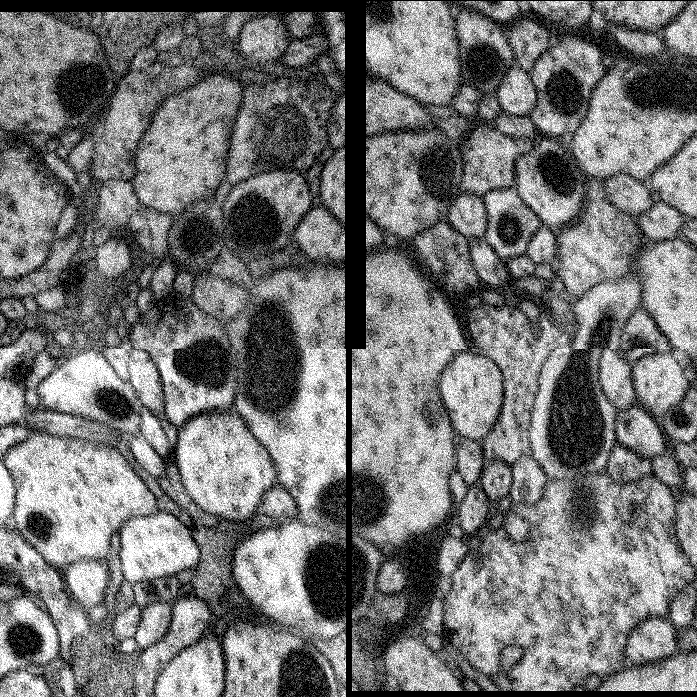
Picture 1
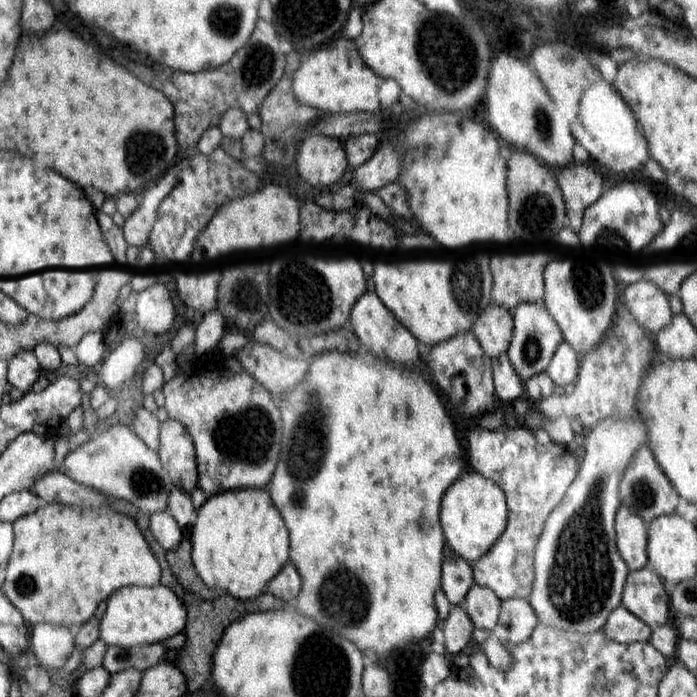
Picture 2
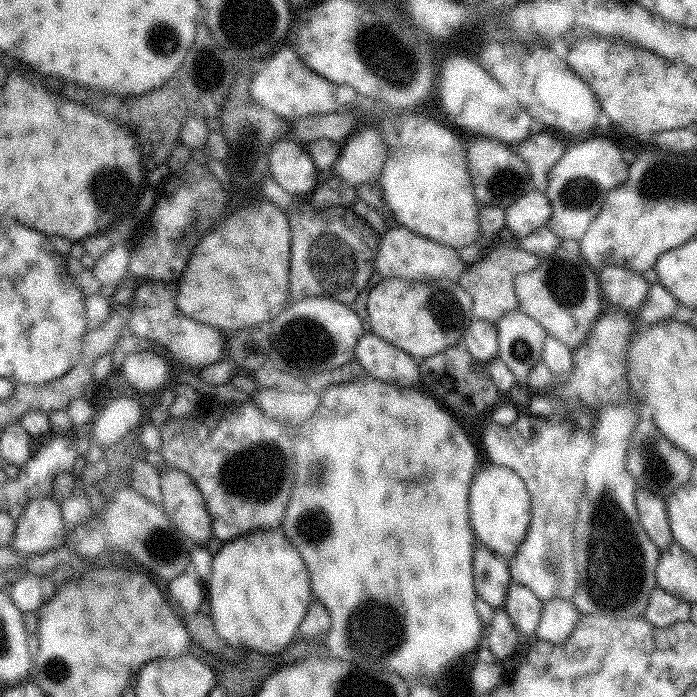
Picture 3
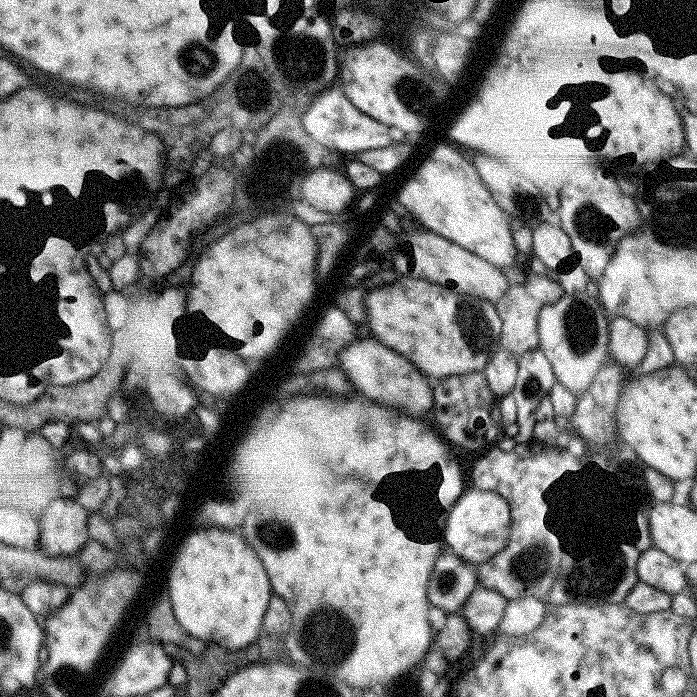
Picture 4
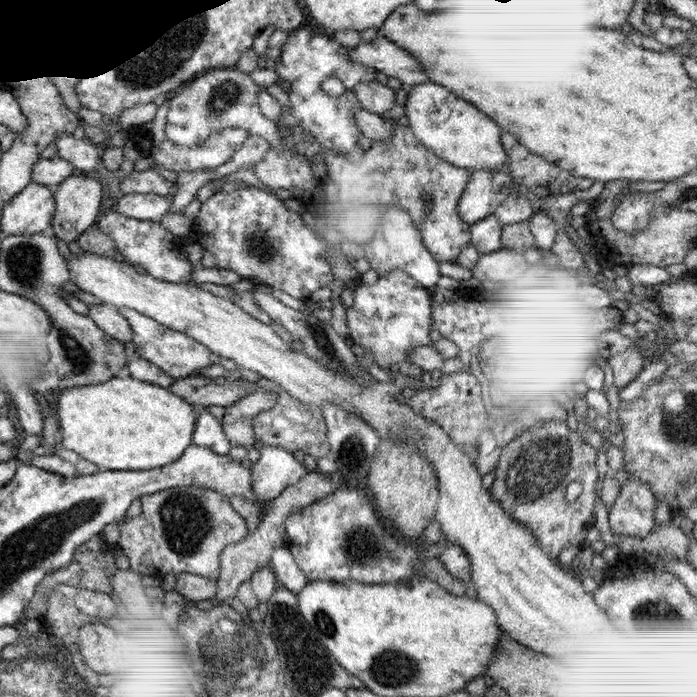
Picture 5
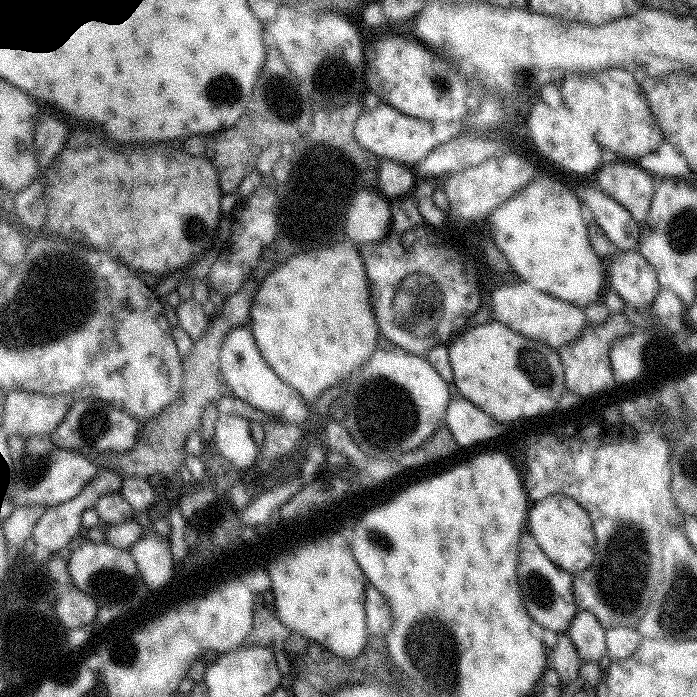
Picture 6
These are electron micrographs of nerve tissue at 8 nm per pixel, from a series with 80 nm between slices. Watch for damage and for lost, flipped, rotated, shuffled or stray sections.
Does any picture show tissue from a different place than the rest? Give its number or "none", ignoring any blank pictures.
5

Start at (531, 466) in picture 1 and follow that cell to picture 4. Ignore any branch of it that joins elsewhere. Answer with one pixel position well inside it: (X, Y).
(525, 616)

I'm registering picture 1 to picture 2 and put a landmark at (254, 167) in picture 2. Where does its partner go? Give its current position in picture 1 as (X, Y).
(194, 65)

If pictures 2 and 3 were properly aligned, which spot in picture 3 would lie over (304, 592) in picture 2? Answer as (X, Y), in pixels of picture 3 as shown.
(335, 627)

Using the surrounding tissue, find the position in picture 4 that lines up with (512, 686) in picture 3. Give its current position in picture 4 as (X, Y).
(461, 683)

